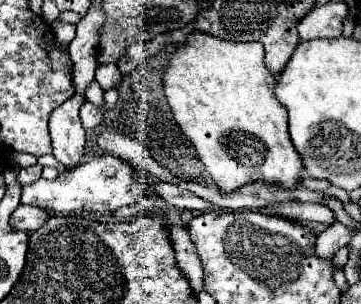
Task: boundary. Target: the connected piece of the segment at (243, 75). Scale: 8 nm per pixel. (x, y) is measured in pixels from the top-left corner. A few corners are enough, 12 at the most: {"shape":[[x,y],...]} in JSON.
{"shape":[[195,33],[163,75],[221,191],[303,159],[261,43]]}

